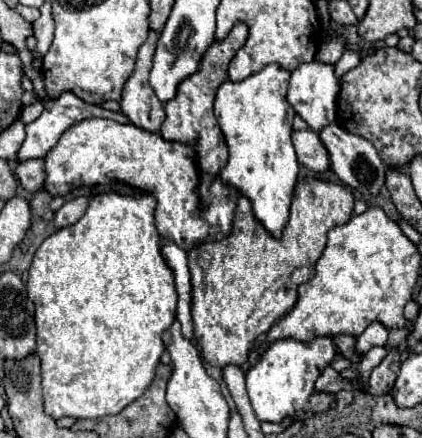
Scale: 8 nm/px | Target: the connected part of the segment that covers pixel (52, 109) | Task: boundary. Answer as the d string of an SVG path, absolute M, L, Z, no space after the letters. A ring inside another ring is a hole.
M71 91L61 93L57 99L47 99L47 101L43 101L43 107L45 107L45 111L43 111L35 121L31 121L31 123L25 125L27 137L25 137L23 145L21 145L21 149L17 151L17 159L19 159L19 161L27 161L27 159L43 159L45 153L47 153L49 149L55 147L55 143L59 141L59 137L63 135L63 131L69 129L69 127L71 127L73 123L77 123L77 121L91 119L91 117L115 119L115 121L119 121L119 123L125 123L125 121L127 121L127 117L125 117L123 113L113 113L113 111L107 111L107 109L103 109L103 107L99 107L99 105L85 103L85 101L79 99L77 95L73 95Z

